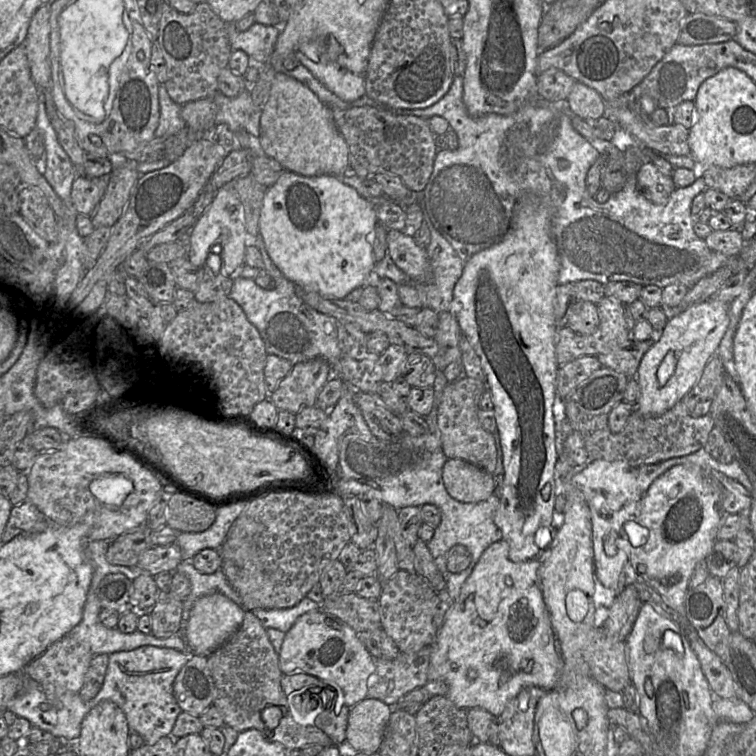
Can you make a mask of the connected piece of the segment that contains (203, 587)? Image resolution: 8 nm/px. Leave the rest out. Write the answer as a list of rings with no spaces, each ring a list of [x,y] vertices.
[[[181,561],[177,565],[175,571],[184,574],[191,583],[191,592],[189,596],[183,601],[182,618],[180,622],[180,628],[177,633],[177,635],[181,635],[183,639],[190,610],[195,601],[201,596],[212,593],[221,593],[230,598],[240,607],[243,607],[242,598],[229,583],[221,569],[218,569],[211,574],[204,574],[199,572],[191,561]]]

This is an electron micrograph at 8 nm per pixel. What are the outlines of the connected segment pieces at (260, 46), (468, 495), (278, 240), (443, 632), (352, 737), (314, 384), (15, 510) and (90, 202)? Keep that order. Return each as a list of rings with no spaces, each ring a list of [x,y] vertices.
[[[257,22],[243,32],[238,31],[234,24],[230,24],[228,28],[232,50],[244,51],[249,56],[249,67],[256,66],[258,71],[270,59],[279,34],[280,27]]]
[[[447,459],[442,471],[448,494],[463,503],[476,503],[489,498],[495,489],[492,474],[461,459]]]
[[[286,171],[265,193],[259,233],[272,261],[297,287],[343,300],[354,289],[369,284],[368,278],[375,267],[373,241],[377,223],[376,211],[372,204],[353,187],[344,184],[339,177],[334,175],[306,177]]]
[[[503,539],[483,551],[431,645],[428,682],[444,682],[448,687],[445,697],[458,708],[479,707],[499,715],[506,703],[526,687],[535,686],[547,691],[564,683],[566,666],[543,600],[539,584],[540,562],[536,559],[512,562],[508,554],[509,545]]]
[[[364,698],[349,710],[345,741],[357,752],[377,752],[390,714],[388,704]]]
[[[323,358],[294,364],[291,372],[271,393],[271,401],[279,411],[293,414],[316,406],[317,396],[332,375],[333,369]]]
[[[27,500],[20,505],[13,506],[2,535],[2,542],[8,543],[21,534],[43,532],[52,525],[54,524],[34,504]]]
[[[78,175],[72,185],[71,201],[78,214],[92,216],[108,186],[108,177]]]

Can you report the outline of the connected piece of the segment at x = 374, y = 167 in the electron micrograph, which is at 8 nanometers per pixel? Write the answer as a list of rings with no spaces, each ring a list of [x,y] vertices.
[[[356,106],[348,109],[330,108],[335,124],[345,139],[349,149],[349,168],[361,179],[373,177],[380,172],[390,172],[399,176],[412,192],[422,192],[433,171],[433,164],[437,153],[434,142],[436,135],[430,129],[428,119],[398,115],[383,108],[373,106]]]

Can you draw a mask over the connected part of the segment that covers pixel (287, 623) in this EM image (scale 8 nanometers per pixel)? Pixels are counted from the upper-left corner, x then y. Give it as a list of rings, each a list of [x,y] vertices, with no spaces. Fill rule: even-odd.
[[[304,597],[296,605],[289,608],[255,608],[252,612],[266,629],[274,628],[286,633],[299,616],[318,609],[320,609],[319,604],[308,597]]]

